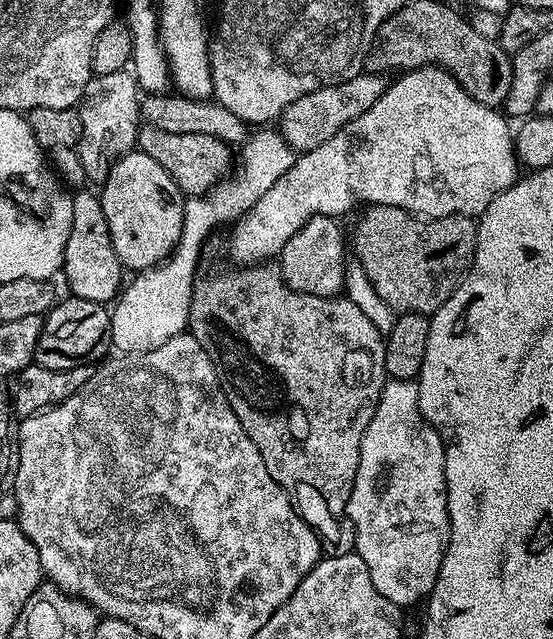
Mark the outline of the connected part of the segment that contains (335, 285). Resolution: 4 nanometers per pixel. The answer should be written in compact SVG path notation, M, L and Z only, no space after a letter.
M315 216L286 242L280 251L278 263L284 281L296 292L305 292L315 296L339 296L344 292L344 273L346 259L346 232L339 228L337 221L331 216Z

